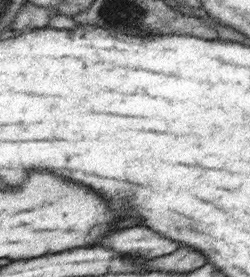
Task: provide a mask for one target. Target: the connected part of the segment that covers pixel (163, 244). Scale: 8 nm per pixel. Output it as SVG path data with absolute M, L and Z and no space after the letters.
M148 227L122 229L122 231L114 231L112 235L108 233L100 241L100 245L108 247L108 249L114 249L118 253L130 255L134 259L136 259L136 251L138 251L140 261L162 257L162 255L168 255L176 249L176 243L160 237L158 233L152 233Z

